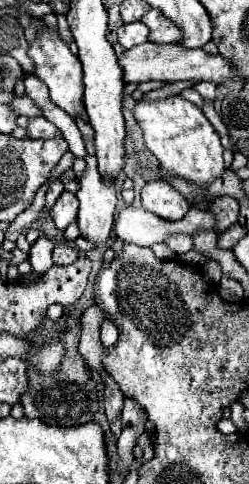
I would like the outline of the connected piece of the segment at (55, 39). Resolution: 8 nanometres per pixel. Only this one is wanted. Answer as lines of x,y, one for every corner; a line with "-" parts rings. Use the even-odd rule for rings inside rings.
46,26
44,32
40,32
36,40
28,44
28,56
34,62
34,74
50,88
50,100
62,110
66,110
72,118
82,116
82,64
70,52
58,30

